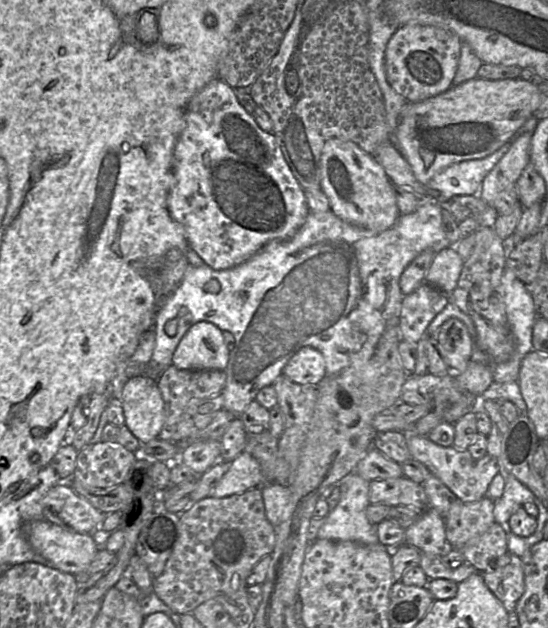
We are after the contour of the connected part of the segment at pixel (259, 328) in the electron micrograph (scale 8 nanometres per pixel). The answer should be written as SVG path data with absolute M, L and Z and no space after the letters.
M420 196L418 209L407 215L400 215L397 222L391 228L383 232L373 232L362 227L352 225L337 217L331 209L325 212L311 212L310 210L305 223L291 237L284 240L276 240L266 244L260 251L246 262L225 270L214 270L204 264L200 267L188 265L180 284L163 301L156 313L155 322L150 330L155 336L154 350L148 363L148 373L155 377L171 364L173 353L180 340L195 323L206 321L216 325L222 331L229 331L235 338L234 348L230 351L228 362L224 372L226 374L225 385L220 392L224 399L223 408L229 411L234 417L239 417L247 406L255 399L257 392L265 386L271 386L274 381L283 374L283 369L289 359L302 347L309 346L320 351L325 360L326 375L334 375L351 365L361 365L367 362L373 355L376 345L382 336L388 322L400 315L404 295L399 286L399 280L404 270L423 251L432 250L435 253L453 247L446 237L442 227L443 208L432 196Z

